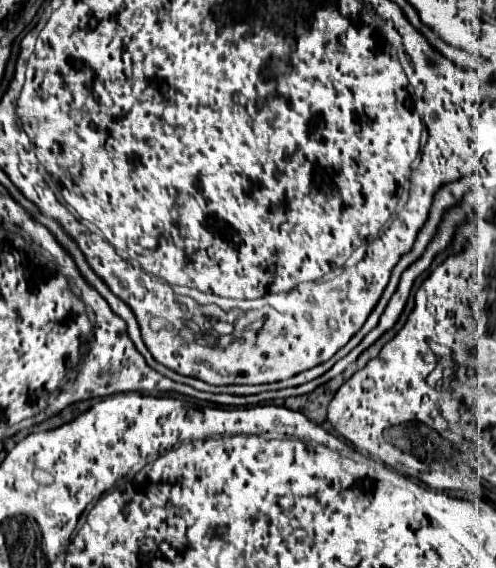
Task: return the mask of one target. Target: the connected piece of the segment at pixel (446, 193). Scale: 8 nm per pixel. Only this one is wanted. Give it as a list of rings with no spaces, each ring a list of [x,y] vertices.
[[[457,181],[443,185],[443,187],[435,193],[433,205],[431,205],[431,209],[429,209],[429,217],[427,217],[423,229],[419,231],[419,235],[417,235],[417,239],[415,239],[415,243],[413,243],[413,249],[411,249],[409,253],[405,253],[405,255],[399,259],[399,263],[395,265],[395,269],[393,269],[393,273],[391,273],[391,285],[387,285],[387,289],[385,289],[385,293],[383,293],[383,299],[381,299],[381,305],[375,309],[375,315],[377,315],[377,313],[379,313],[379,315],[383,313],[383,305],[385,305],[385,301],[395,293],[395,289],[397,289],[397,285],[399,285],[401,273],[403,273],[415,259],[421,257],[421,253],[425,251],[427,243],[431,241],[431,237],[433,237],[433,233],[435,233],[435,229],[437,229],[437,225],[439,225],[439,221],[441,221],[443,211],[449,209],[449,207],[453,207],[455,203],[457,203]]]

